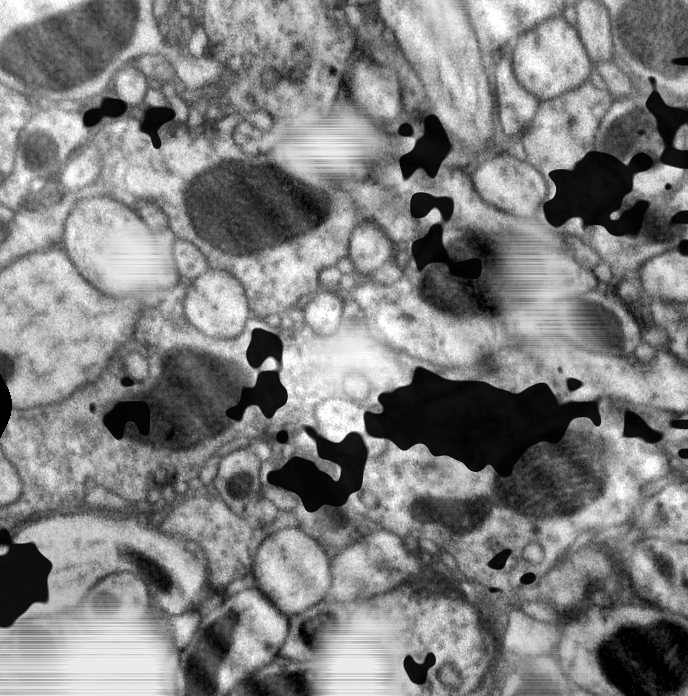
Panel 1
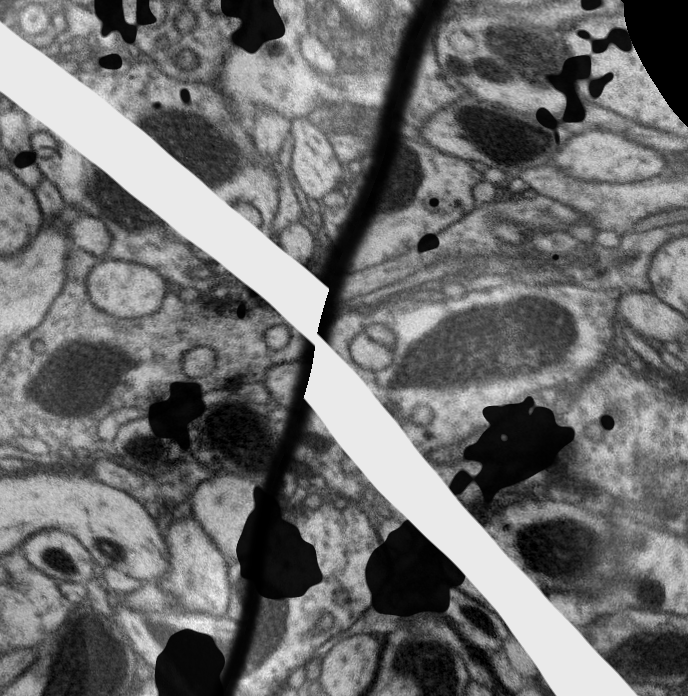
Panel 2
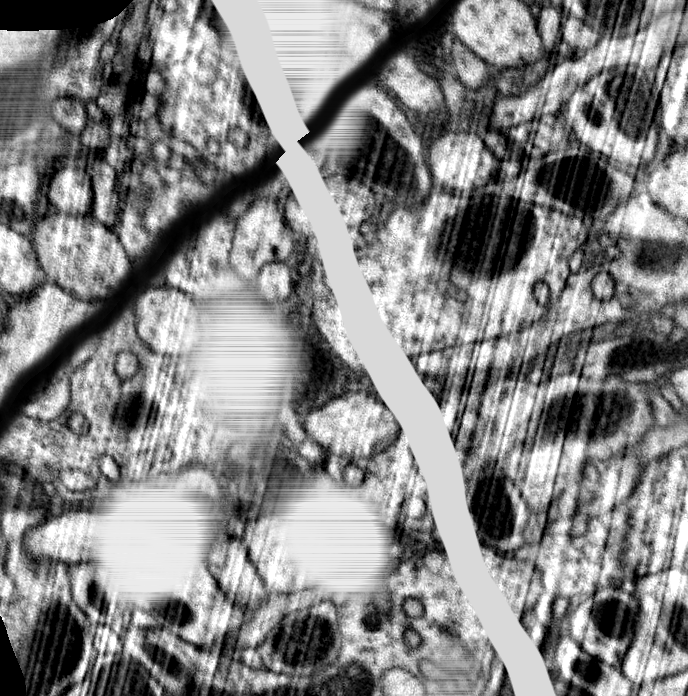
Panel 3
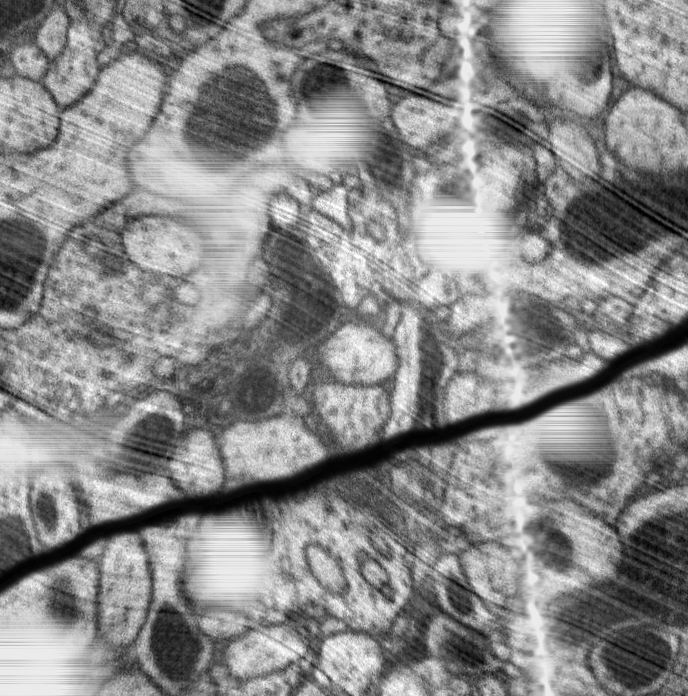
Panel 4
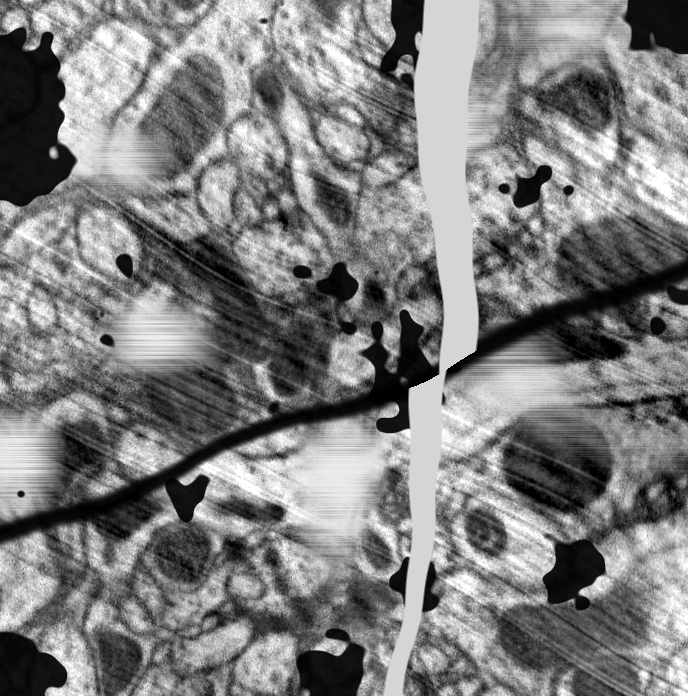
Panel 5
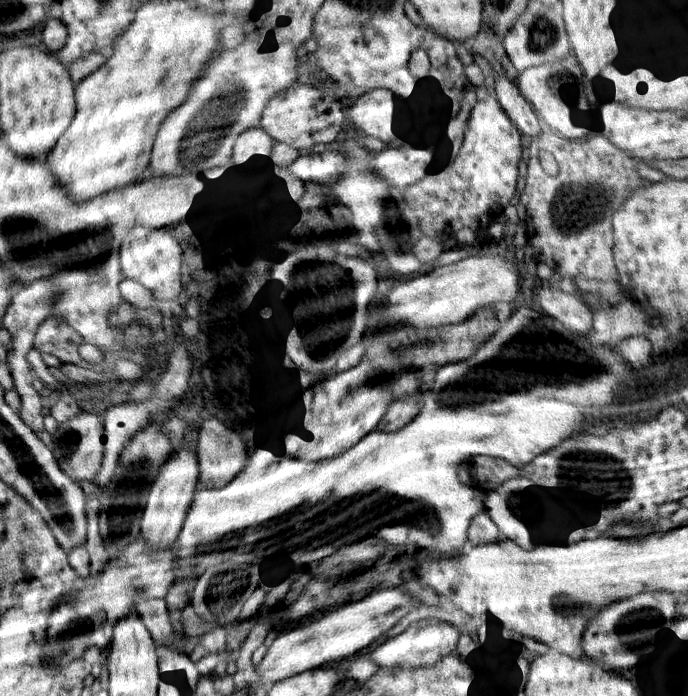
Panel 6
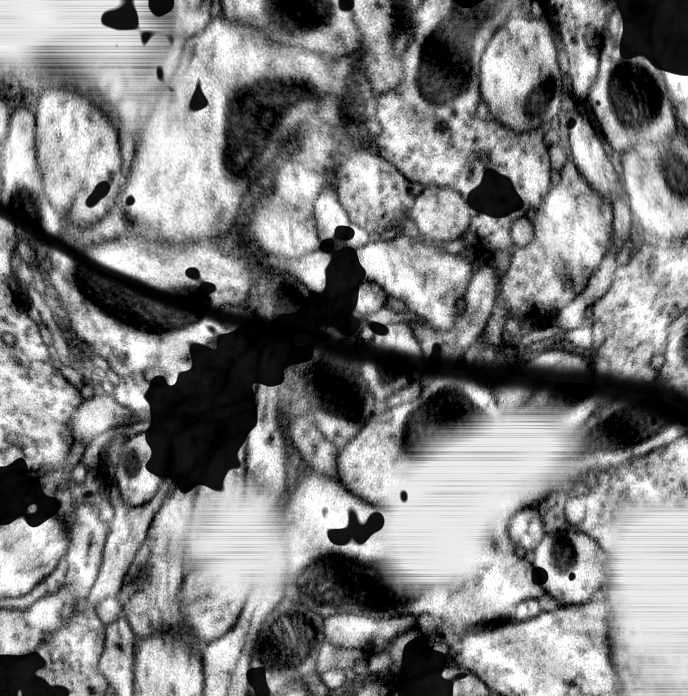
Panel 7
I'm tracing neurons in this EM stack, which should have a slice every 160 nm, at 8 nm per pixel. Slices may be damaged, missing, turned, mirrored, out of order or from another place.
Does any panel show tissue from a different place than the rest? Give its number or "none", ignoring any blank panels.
none

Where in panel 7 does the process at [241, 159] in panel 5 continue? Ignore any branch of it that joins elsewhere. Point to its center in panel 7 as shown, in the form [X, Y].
[373, 194]

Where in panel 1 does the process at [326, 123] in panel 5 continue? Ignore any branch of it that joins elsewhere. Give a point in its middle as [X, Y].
[515, 187]

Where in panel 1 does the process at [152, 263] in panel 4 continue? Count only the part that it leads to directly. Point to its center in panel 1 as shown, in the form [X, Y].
[216, 303]

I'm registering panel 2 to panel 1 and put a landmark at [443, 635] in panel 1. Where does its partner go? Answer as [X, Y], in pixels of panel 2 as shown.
[327, 560]

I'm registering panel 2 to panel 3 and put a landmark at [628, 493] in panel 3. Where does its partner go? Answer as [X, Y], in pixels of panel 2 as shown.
[578, 411]

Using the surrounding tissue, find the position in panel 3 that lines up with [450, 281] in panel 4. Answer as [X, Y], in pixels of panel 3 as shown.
[509, 310]

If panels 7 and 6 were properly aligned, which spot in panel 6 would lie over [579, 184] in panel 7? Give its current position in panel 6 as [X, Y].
[498, 94]

